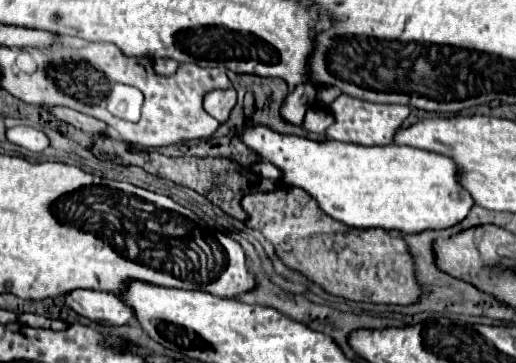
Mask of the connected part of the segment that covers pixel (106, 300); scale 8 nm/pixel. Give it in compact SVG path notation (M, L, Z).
M76 290L64 296L64 304L72 308L76 314L90 318L92 322L104 324L126 324L134 314L124 302L110 292L92 292L92 290Z

